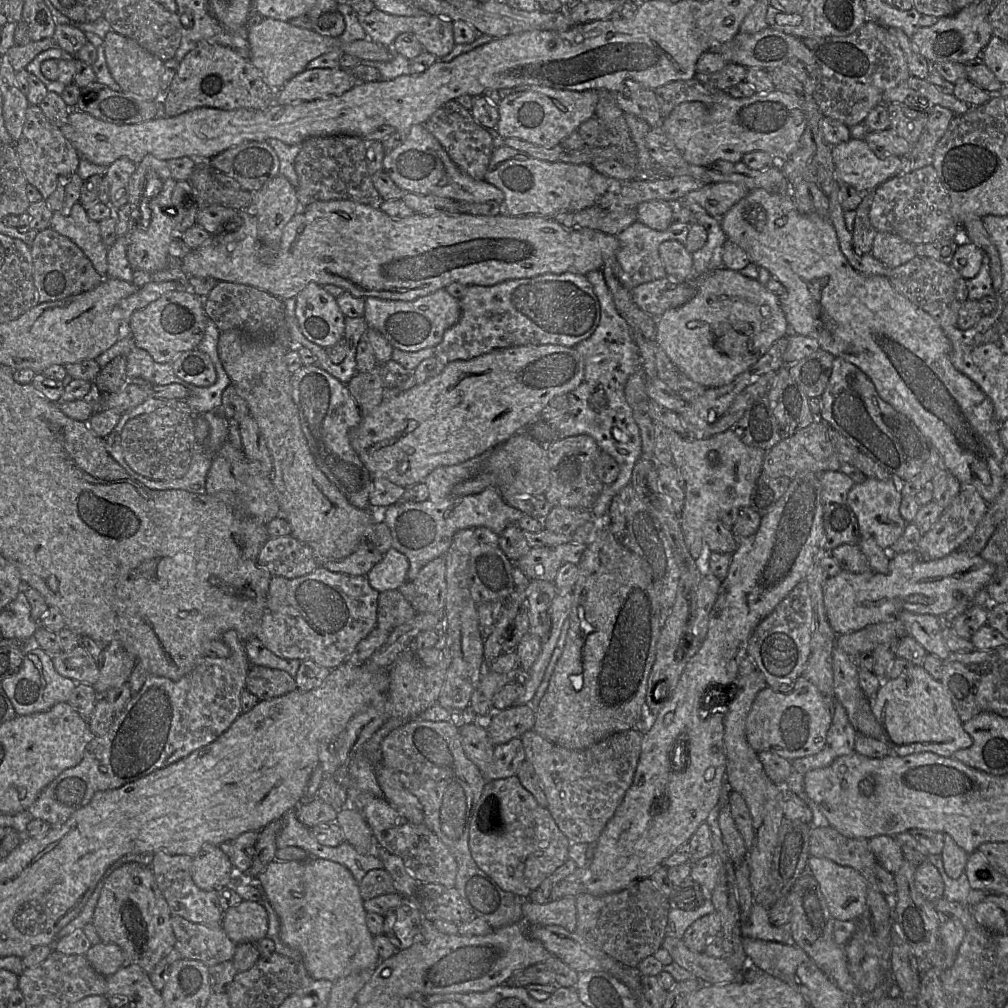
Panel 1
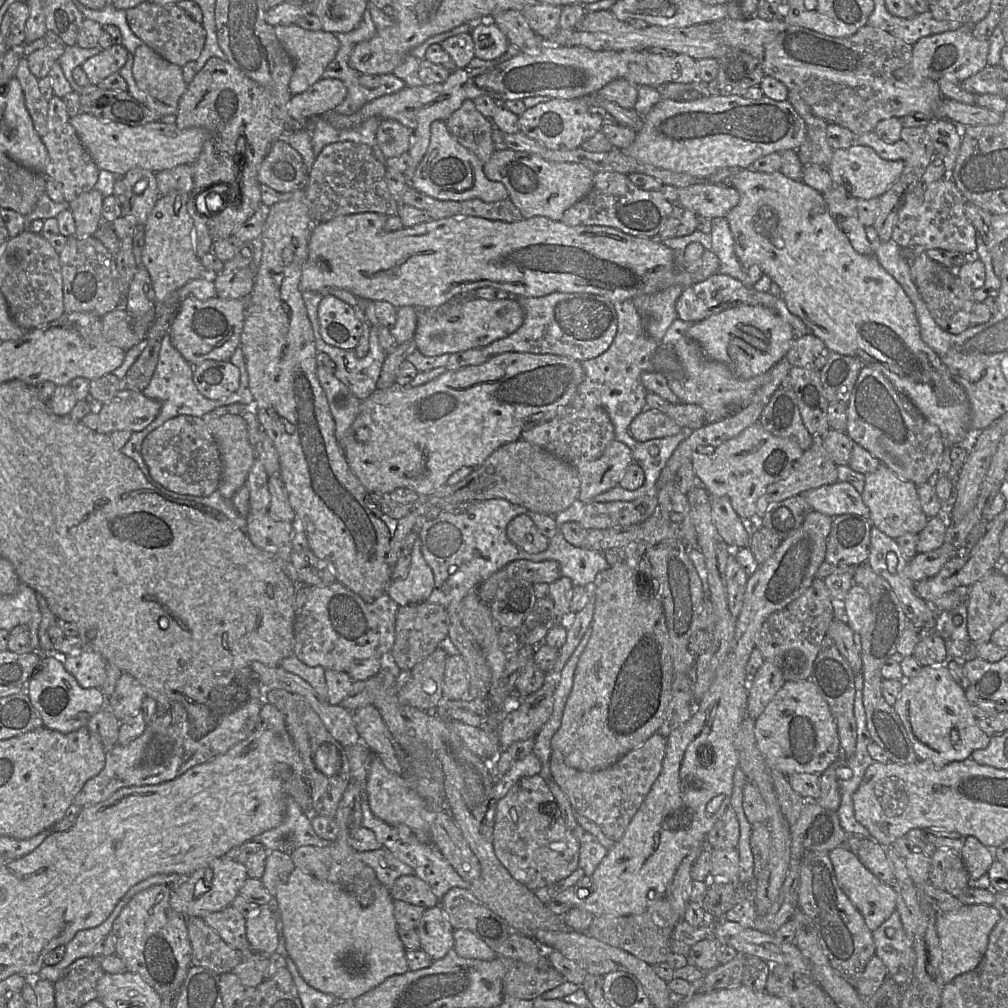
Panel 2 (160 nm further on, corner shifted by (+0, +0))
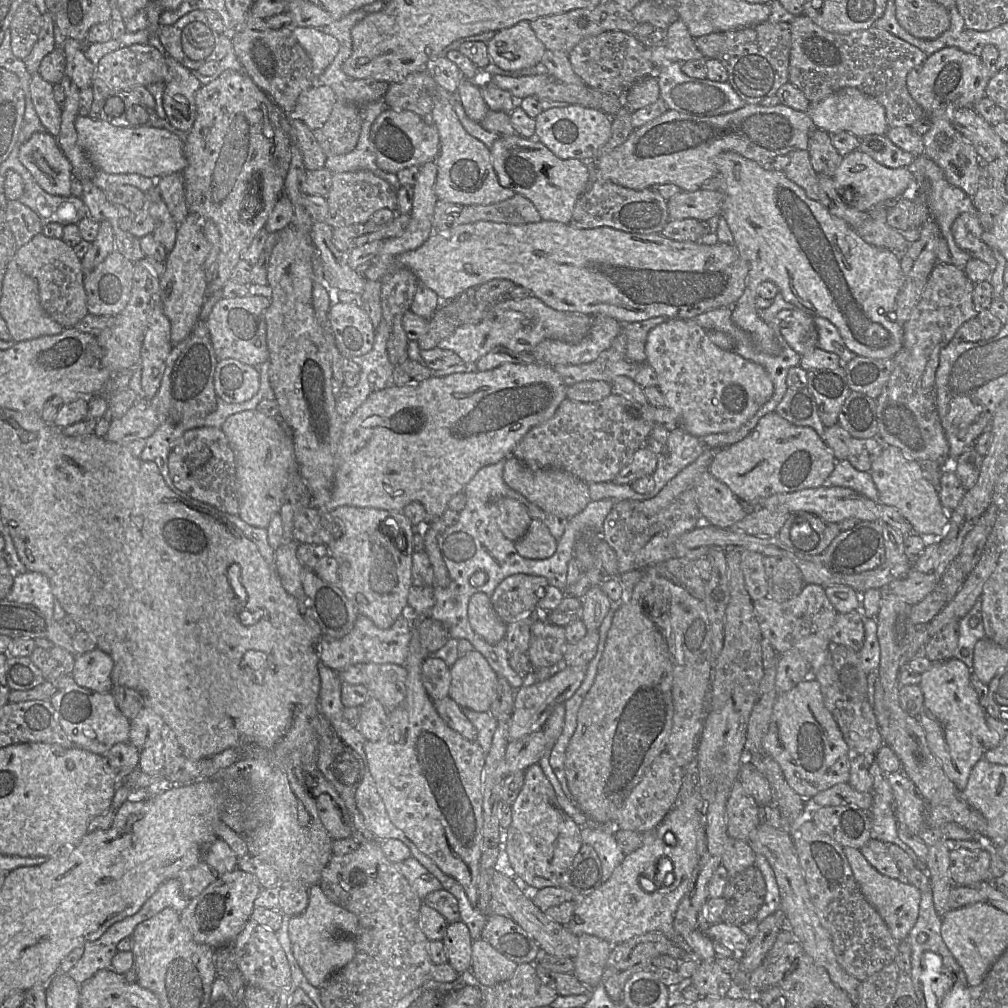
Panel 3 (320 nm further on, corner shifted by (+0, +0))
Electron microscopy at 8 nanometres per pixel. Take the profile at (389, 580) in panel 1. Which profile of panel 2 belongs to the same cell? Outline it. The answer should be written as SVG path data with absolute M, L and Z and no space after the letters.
M418 539L410 554L411 563L407 575L392 580L387 589L389 596L399 606L427 601L435 586L433 571L423 557Z

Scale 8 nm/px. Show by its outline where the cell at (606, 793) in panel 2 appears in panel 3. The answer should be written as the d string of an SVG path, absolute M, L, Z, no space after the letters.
M666 750L652 762L641 781L631 790L619 808L612 827L645 834L658 826L675 805L683 782L684 771Z

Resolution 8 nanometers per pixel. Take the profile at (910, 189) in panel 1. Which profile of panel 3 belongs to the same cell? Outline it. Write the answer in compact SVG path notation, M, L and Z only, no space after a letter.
M976 213L960 214L952 225L952 234L956 244L970 253L971 257L986 262L991 268L991 274L997 265L993 251L982 240L983 228Z

